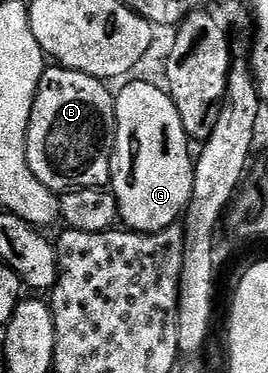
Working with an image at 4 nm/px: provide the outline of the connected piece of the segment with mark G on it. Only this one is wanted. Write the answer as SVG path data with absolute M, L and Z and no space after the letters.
M127 81L122 91L117 91L114 100L114 111L116 112L116 128L118 131L114 133L114 155L110 161L110 184L109 189L116 196L118 201L118 214L120 222L127 230L138 230L142 234L155 234L160 232L164 228L175 225L185 215L186 205L190 203L190 197L192 196L192 184L194 183L194 163L196 161L195 155L190 154L190 147L192 147L192 141L189 135L186 134L184 124L181 123L180 112L177 111L176 104L170 98L170 95L160 85L153 86L150 82L130 82Z

